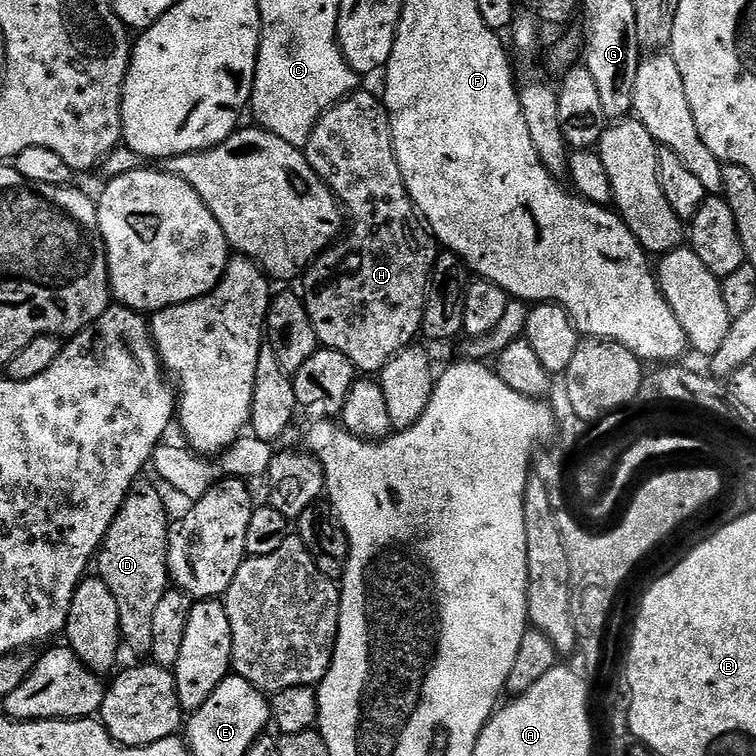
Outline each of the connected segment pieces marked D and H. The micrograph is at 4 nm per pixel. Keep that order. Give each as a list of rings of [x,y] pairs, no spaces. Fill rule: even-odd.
[[[147,478],[133,484],[122,502],[114,522],[109,526],[94,564],[100,567],[99,579],[110,586],[114,602],[118,602],[120,635],[123,643],[140,658],[147,657],[154,642],[154,610],[170,587],[168,574],[168,504],[164,496]]]
[[[357,90],[351,92],[349,96],[345,96],[343,100],[339,100],[333,108],[325,110],[318,118],[316,125],[312,127],[310,142],[302,151],[304,157],[310,162],[312,169],[318,174],[318,178],[322,178],[322,182],[326,182],[326,186],[340,201],[346,213],[347,224],[346,231],[341,235],[340,239],[320,253],[303,273],[304,292],[302,291],[302,299],[304,305],[310,314],[310,322],[314,326],[314,334],[317,341],[323,347],[330,350],[338,350],[338,354],[346,354],[346,358],[350,358],[350,362],[361,373],[378,374],[384,369],[386,362],[390,362],[390,358],[394,358],[394,354],[398,354],[398,350],[402,350],[406,345],[413,343],[421,335],[424,326],[424,303],[428,300],[428,283],[432,280],[432,268],[436,264],[438,241],[433,236],[431,228],[425,224],[423,216],[416,209],[415,202],[410,198],[410,194],[406,190],[406,182],[402,178],[402,170],[398,170],[398,158],[394,154],[392,117],[388,107],[384,105],[383,99],[377,93],[375,96],[372,92]]]

